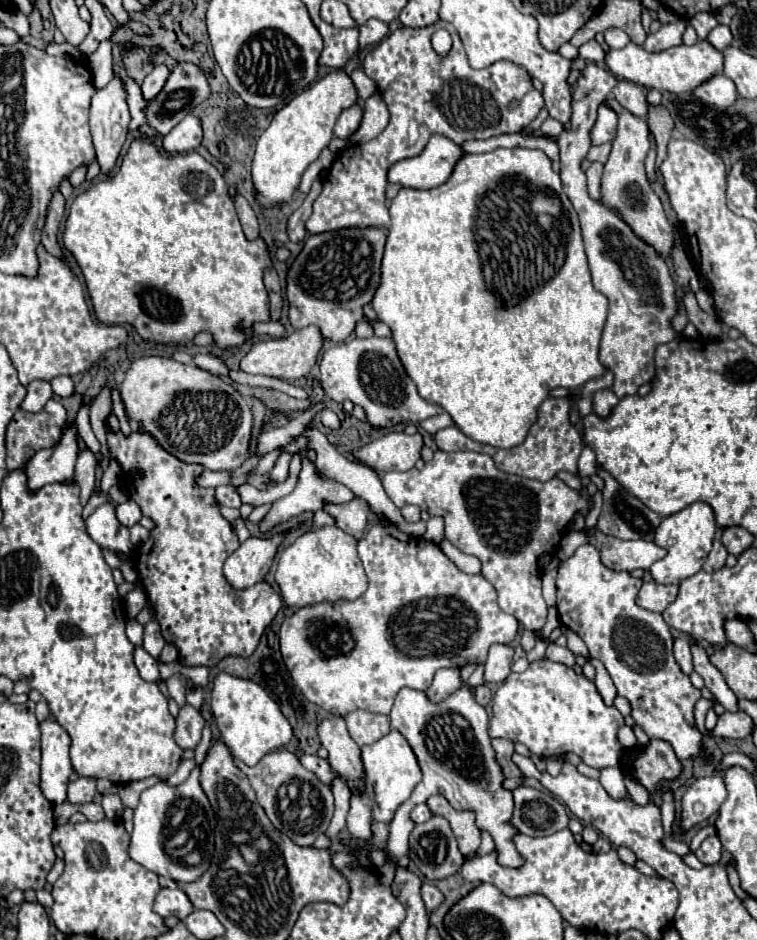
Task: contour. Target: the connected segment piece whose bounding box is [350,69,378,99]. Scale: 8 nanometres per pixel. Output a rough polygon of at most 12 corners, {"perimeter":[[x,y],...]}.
{"perimeter":[[362,69],[350,77],[358,89],[360,99],[378,93],[374,83]]}

